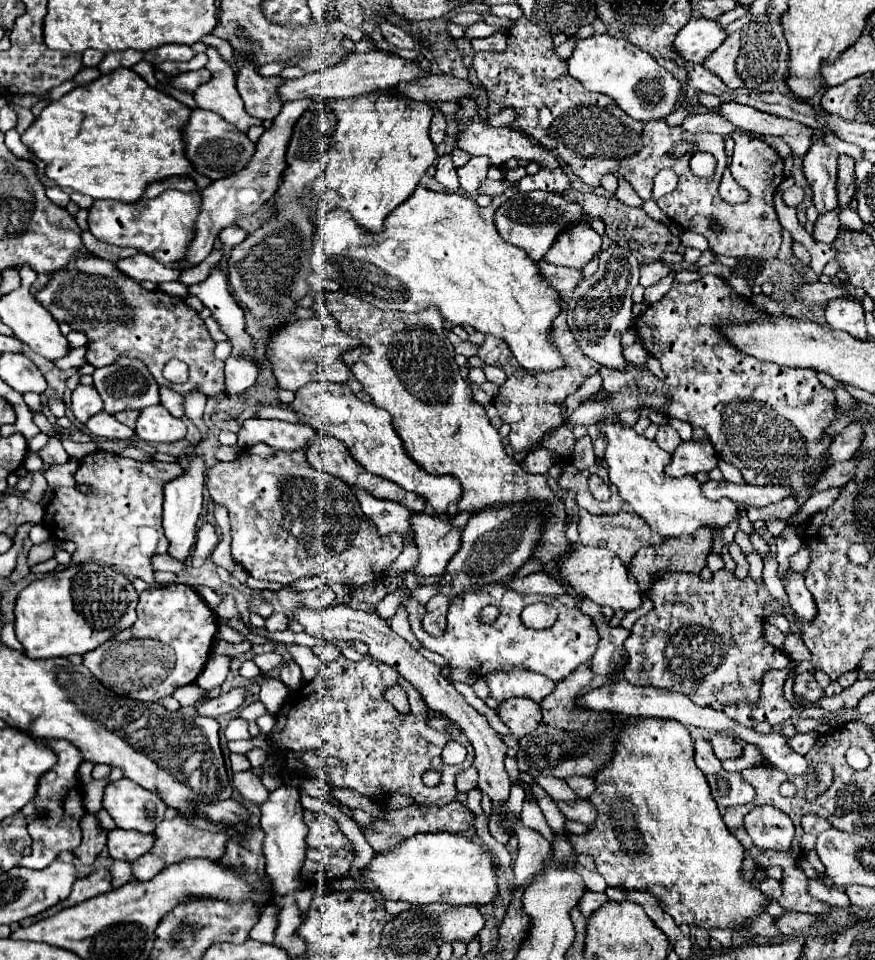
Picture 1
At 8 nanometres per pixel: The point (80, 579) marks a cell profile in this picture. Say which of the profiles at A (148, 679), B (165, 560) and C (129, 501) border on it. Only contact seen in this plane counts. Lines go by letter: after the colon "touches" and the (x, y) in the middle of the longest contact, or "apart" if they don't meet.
A: touches (119, 631)
B: apart
C: touches (106, 565)

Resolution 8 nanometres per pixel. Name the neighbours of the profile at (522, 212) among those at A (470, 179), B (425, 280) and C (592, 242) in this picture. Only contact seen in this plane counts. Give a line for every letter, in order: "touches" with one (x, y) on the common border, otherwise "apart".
A: apart
B: touches (502, 236)
C: touches (563, 233)

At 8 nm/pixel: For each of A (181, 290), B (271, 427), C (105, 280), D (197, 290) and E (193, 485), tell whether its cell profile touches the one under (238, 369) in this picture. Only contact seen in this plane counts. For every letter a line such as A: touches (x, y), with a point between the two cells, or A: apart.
A: apart
B: apart
C: touches (224, 378)
D: touches (244, 355)
E: apart

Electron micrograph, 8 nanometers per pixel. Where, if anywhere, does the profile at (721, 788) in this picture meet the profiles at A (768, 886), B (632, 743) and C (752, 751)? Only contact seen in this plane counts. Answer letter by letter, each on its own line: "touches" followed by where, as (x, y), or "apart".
A: apart
B: touches (711, 795)
C: touches (732, 770)

